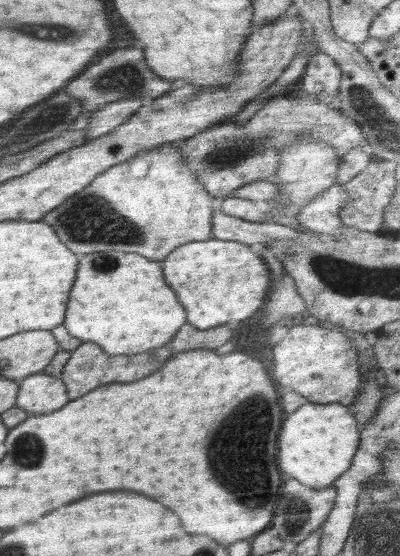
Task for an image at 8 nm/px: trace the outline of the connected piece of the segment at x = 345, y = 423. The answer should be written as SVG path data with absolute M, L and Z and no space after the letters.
M338 403L304 404L282 424L278 438L280 468L306 486L315 489L333 486L340 474L352 466L360 440L358 421L349 407Z

